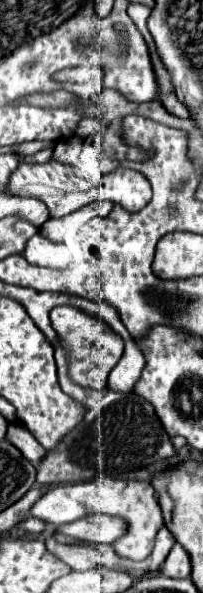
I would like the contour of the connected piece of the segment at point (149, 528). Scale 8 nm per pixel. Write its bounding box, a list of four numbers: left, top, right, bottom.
[27,477,163,561]

